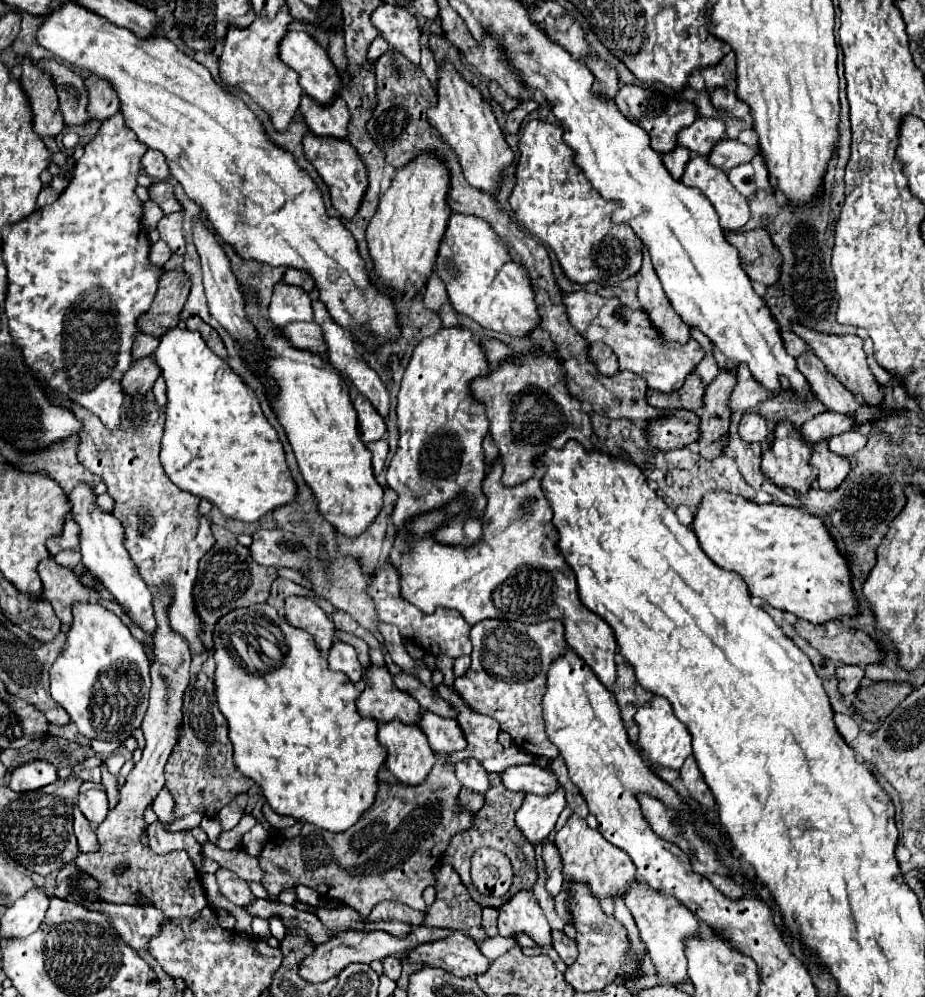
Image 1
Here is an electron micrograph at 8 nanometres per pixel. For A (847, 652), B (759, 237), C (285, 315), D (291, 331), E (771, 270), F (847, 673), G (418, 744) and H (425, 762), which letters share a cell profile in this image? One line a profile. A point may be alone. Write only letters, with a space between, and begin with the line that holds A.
A
B E
C
D
F
G H

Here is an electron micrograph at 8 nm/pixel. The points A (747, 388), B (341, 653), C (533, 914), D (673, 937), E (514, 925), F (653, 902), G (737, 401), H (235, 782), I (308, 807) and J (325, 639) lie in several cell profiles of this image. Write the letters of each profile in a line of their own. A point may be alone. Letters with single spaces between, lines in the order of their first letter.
A G
B
C E
D F
H
I
J

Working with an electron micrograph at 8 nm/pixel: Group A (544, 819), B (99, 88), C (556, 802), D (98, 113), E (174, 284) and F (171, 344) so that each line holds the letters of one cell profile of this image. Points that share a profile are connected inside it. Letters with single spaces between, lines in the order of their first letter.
A C
B D
E
F

